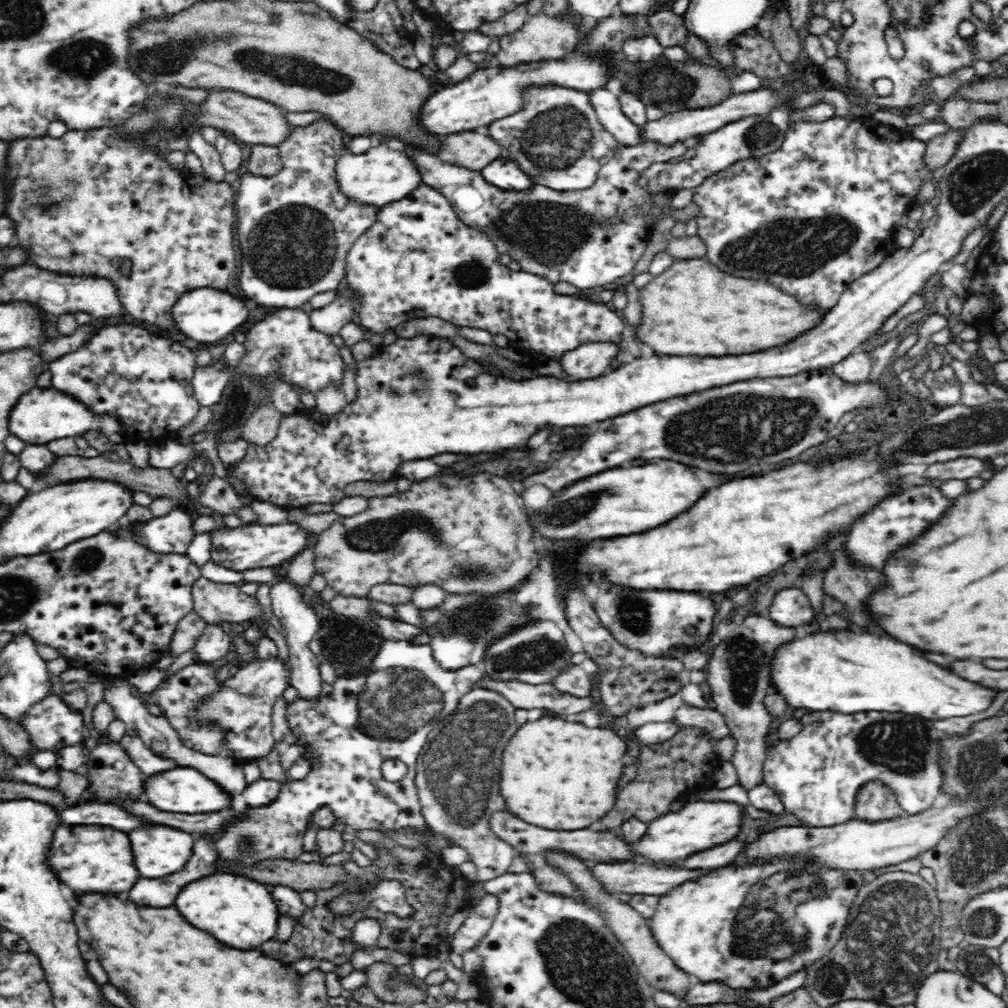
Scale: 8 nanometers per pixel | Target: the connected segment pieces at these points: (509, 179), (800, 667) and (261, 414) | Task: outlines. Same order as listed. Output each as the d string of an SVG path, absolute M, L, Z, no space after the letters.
M494 160L487 164L482 170L483 178L486 182L493 184L502 191L522 191L532 188L533 180L518 168L512 160Z
M844 630L836 634L818 632L814 636L794 640L778 650L772 664L772 682L776 684L776 688L790 706L810 708L818 712L824 710L839 713L903 712L936 721L954 716L970 716L990 708L996 698L996 690L962 680L956 674L940 668L930 660L924 660L922 656L910 650L912 648L904 642L886 640L876 634L854 634Z
M268 396L268 402L258 407L245 422L244 438L248 444L262 448L277 435L280 420L280 412L276 411Z

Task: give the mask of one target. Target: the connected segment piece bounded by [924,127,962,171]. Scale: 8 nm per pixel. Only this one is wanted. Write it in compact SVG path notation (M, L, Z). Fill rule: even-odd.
M948 127L948 130L942 135L930 138L926 143L924 160L928 168L936 171L942 165L945 165L957 151L958 144L961 143L962 132L957 132Z

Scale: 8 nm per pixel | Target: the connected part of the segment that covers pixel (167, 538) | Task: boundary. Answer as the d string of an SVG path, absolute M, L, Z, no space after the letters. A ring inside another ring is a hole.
M176 507L166 516L136 522L134 536L154 553L187 555L194 537L197 536L193 522L190 514Z

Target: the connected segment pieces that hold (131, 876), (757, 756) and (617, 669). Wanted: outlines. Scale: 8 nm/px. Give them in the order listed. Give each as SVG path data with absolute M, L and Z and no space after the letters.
M64 824L53 832L47 862L57 872L58 879L74 892L75 899L81 899L83 895L89 895L90 892L120 894L120 892L128 892L140 878L135 864L130 864L130 844L125 832L112 830L109 826Z
M750 616L712 650L712 658L704 671L717 711L722 713L729 728L728 735L735 741L731 763L740 784L748 791L763 780L763 760L770 746L766 741L772 732L772 717L763 703L766 688L771 686L766 684L766 656L770 656L770 648L778 648L778 644L790 640L790 636L796 636L794 628L782 628L768 618Z
M578 588L578 592L574 592L574 596L570 596L570 604L568 604L568 602L565 602L565 604L566 618L572 630L574 630L580 640L582 640L584 652L598 665L600 672L597 674L600 677L597 686L598 690L600 690L600 702L610 714L620 716L632 710L632 706L636 706L636 704L646 707L650 703L658 703L658 700L674 696L674 694L677 694L683 688L686 669L682 665L682 662L672 656L649 657L642 655L642 653L630 651L630 649L624 647L623 644L618 643L612 636L612 633L601 624L601 620L595 613L594 606L590 606L590 600L588 600L586 594L582 592L582 588Z

